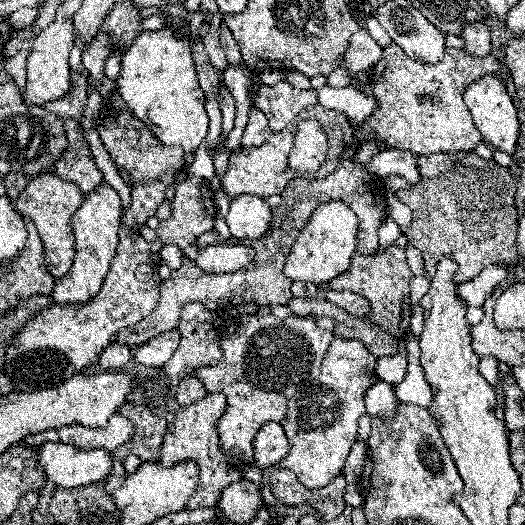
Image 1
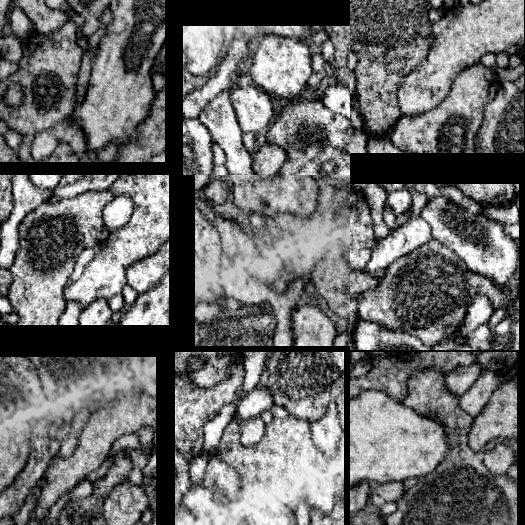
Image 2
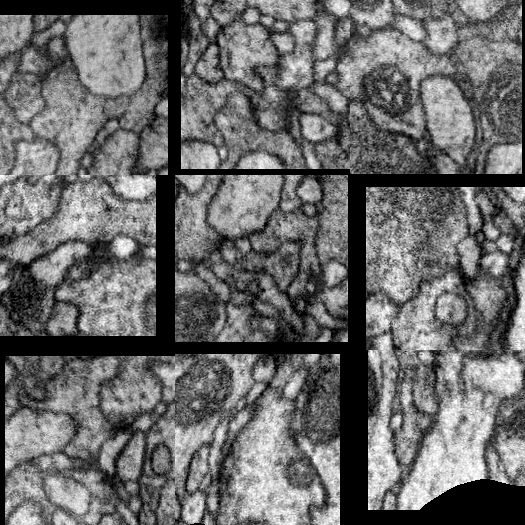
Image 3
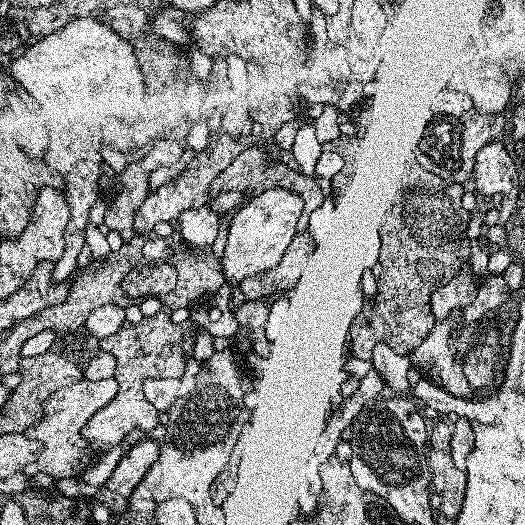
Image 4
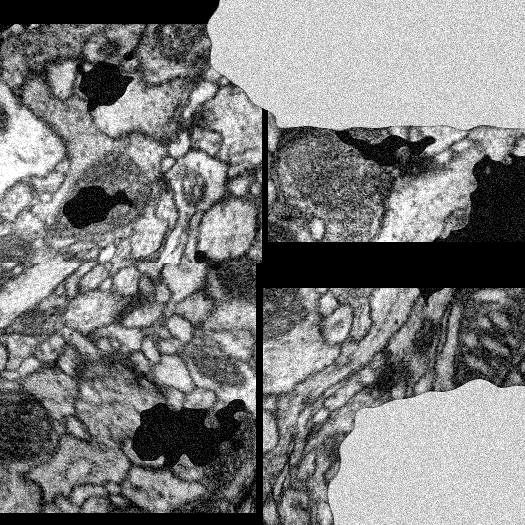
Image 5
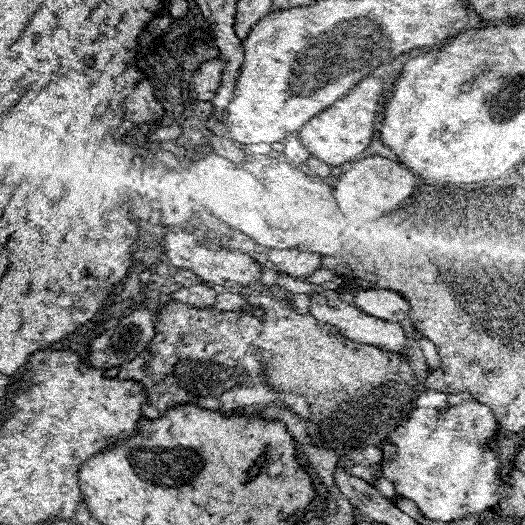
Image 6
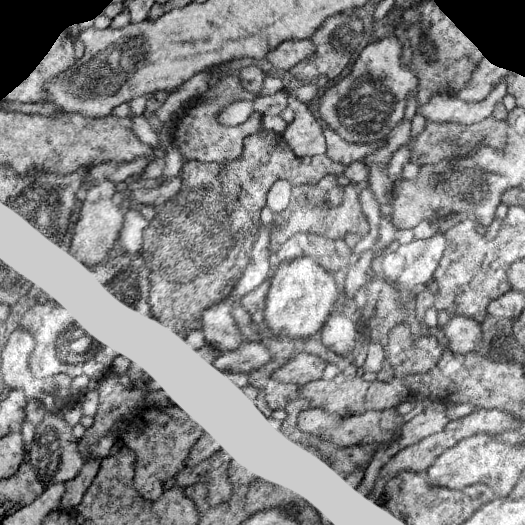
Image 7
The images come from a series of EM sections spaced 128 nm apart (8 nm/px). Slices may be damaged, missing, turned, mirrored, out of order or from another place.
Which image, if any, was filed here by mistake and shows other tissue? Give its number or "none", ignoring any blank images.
6

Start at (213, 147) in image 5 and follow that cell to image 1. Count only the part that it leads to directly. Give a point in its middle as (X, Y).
(256, 133)

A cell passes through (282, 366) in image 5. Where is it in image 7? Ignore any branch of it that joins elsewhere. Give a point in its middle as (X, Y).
(303, 210)

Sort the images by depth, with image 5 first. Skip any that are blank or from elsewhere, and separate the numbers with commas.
5, 2, 7, 4, 3, 1

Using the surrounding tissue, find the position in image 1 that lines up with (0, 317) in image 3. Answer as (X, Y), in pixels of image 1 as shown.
(130, 397)

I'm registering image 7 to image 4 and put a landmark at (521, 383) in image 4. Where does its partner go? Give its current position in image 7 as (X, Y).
(214, 33)

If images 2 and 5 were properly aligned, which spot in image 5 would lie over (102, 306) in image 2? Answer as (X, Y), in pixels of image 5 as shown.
(91, 489)

